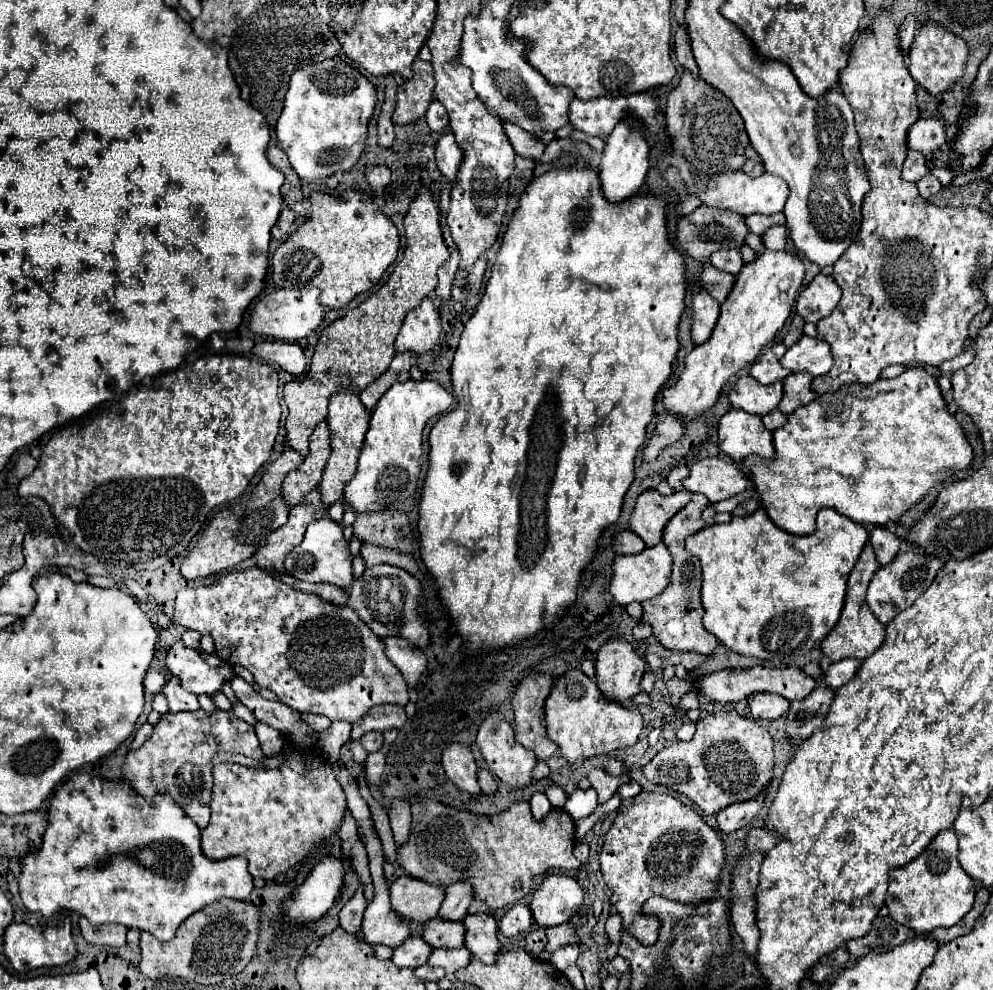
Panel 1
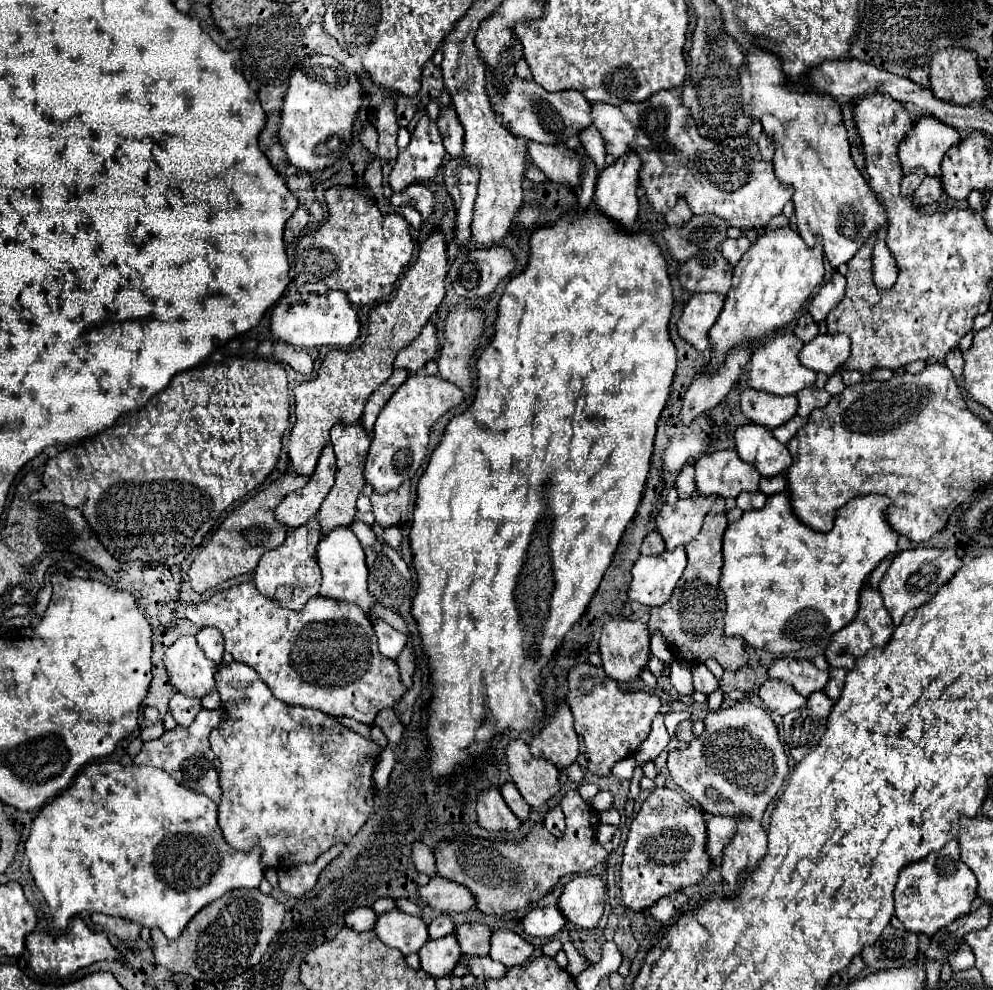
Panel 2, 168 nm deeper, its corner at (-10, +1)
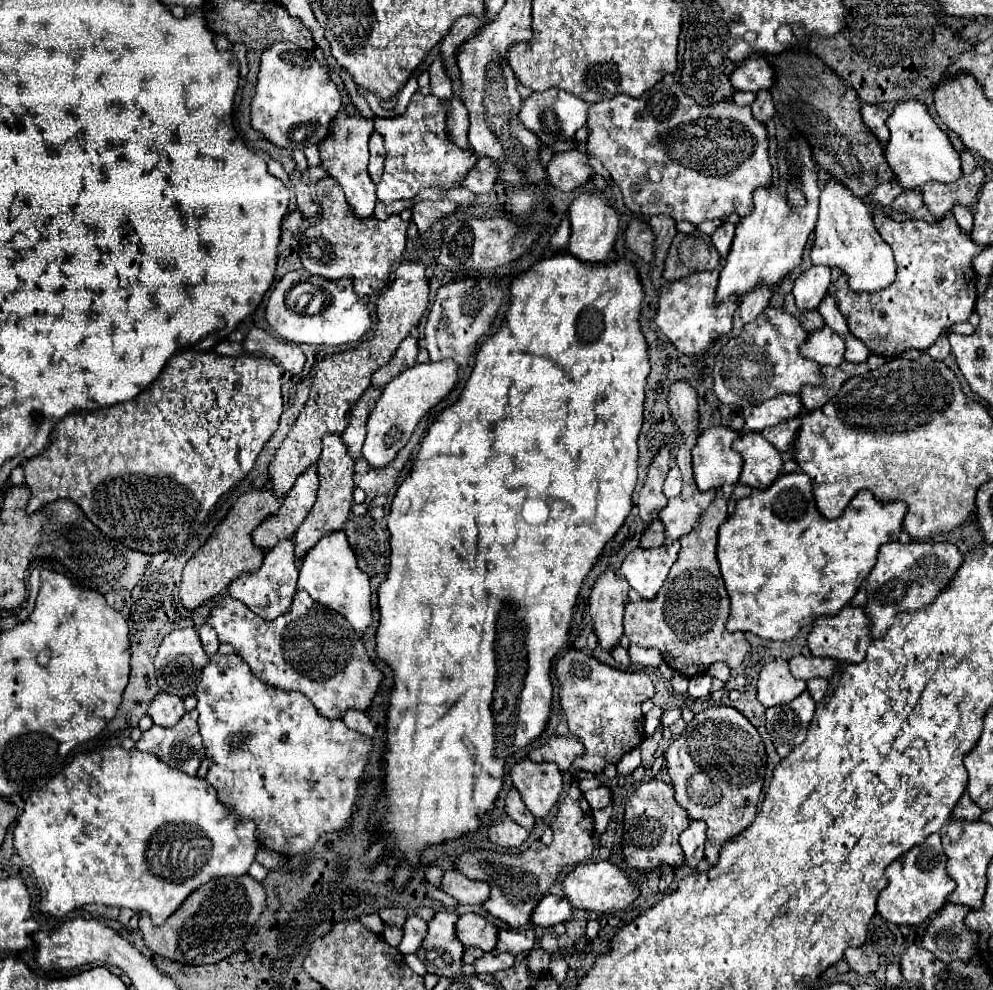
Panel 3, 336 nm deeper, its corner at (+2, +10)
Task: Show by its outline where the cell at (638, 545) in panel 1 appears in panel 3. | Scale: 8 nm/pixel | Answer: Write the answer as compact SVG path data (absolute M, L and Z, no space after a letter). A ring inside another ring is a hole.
M655 518L643 532L639 548L653 548L653 546L661 546L665 542L665 530L663 524Z

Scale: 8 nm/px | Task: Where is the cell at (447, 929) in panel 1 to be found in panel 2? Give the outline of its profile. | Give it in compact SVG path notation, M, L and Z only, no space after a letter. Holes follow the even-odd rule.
M465 923L457 929L457 941L465 955L485 957L489 955L489 937L493 929L483 923Z

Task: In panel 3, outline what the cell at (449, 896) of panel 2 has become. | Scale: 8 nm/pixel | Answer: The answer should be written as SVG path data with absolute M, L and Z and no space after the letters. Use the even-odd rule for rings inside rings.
M447 870L441 880L441 890L457 900L457 904L481 904L489 896L489 884L469 880L457 870Z

